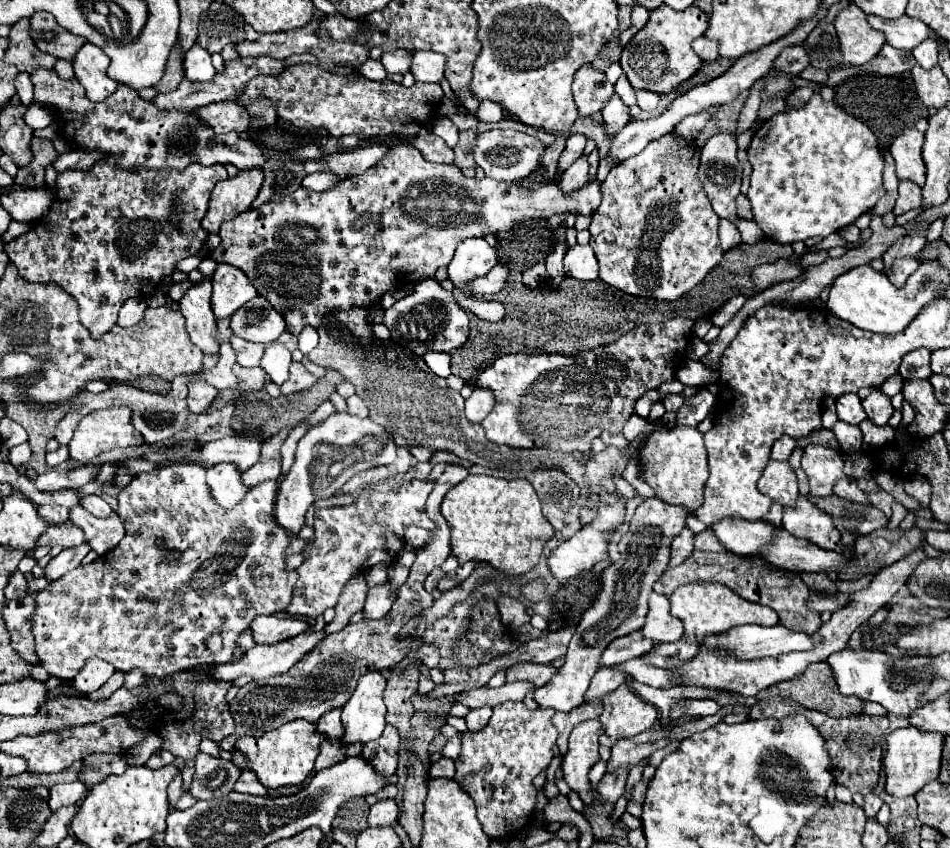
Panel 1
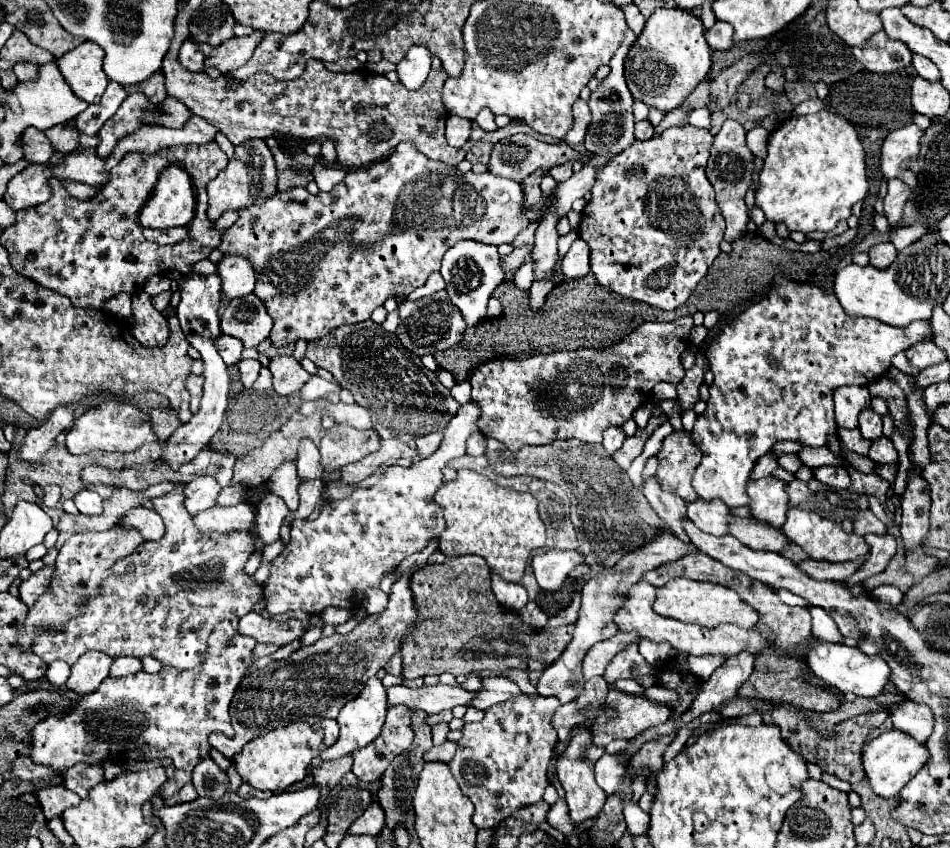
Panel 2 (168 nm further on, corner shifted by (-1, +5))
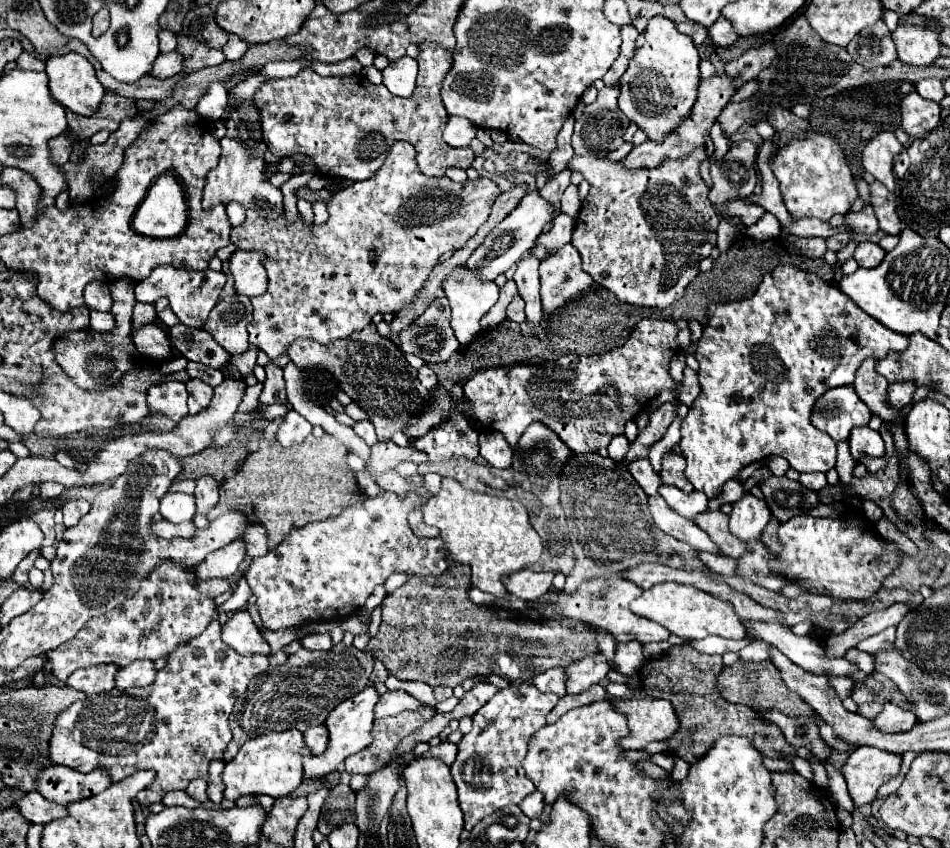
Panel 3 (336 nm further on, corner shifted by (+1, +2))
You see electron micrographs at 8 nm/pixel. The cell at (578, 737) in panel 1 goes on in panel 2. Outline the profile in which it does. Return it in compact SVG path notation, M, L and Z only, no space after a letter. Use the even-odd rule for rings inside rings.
M578 730L576 736L572 738L572 742L570 742L566 754L564 754L564 758L560 758L560 762L556 762L558 780L560 780L560 784L562 784L562 788L564 788L564 792L566 792L564 800L566 800L566 806L568 806L568 814L570 814L570 820L572 820L576 826L582 824L582 822L586 822L586 820L590 820L590 818L594 818L594 816L602 810L602 806L604 806L604 802L606 802L604 790L602 790L602 788L596 784L596 780L594 780L594 764L596 764L596 760L604 754L605 747L594 746L594 748L588 752L588 762L584 762L584 758L580 758L580 750L584 750L582 742L586 742L586 740L588 740L588 732L586 732L586 730Z

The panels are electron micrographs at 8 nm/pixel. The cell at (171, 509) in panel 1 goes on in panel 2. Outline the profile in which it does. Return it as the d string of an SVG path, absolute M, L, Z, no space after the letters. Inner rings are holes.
M178 486L174 492L152 500L154 510L162 516L166 524L166 534L158 542L144 542L136 554L122 558L112 566L108 582L104 582L98 598L88 600L84 606L84 614L80 618L72 618L72 622L64 628L64 634L40 634L36 638L36 646L32 652L38 654L46 664L54 660L64 660L74 664L84 652L96 650L104 652L110 658L134 656L144 658L152 656L160 660L164 666L174 666L180 670L198 666L204 660L204 648L208 634L222 620L242 618L252 610L254 604L264 600L264 588L254 584L254 580L242 572L242 566L254 554L252 534L212 534L212 538L204 538L194 528L192 516L184 510L184 486Z

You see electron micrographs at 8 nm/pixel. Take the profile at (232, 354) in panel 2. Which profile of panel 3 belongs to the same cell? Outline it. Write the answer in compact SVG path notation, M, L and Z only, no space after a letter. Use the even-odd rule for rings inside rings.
M182 323L172 327L170 337L172 345L180 355L214 369L222 369L232 357L230 353L226 353L226 349L222 349L222 345L214 341L214 337L210 337L210 333L200 329L190 329Z

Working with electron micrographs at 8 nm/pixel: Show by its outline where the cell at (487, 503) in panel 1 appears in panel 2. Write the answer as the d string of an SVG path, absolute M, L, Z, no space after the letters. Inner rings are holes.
M458 470L456 480L442 484L434 494L434 500L444 510L444 520L446 520L446 530L440 536L438 550L446 556L478 554L486 560L490 570L496 572L506 582L520 582L532 552L544 548L546 544L546 526L538 516L538 500L528 492L522 494L510 488L502 488L478 472Z

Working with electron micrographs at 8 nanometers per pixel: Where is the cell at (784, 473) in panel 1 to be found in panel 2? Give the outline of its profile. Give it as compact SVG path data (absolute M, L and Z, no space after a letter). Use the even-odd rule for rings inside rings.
M770 476L764 480L752 480L748 482L746 494L750 498L748 508L754 520L772 528L782 528L788 506L788 492L784 482Z

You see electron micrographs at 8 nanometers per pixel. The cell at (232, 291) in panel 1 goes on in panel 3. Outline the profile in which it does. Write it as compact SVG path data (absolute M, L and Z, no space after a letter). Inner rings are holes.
M236 251L230 261L230 273L238 295L256 297L266 291L268 279L264 271L264 255L254 251Z

